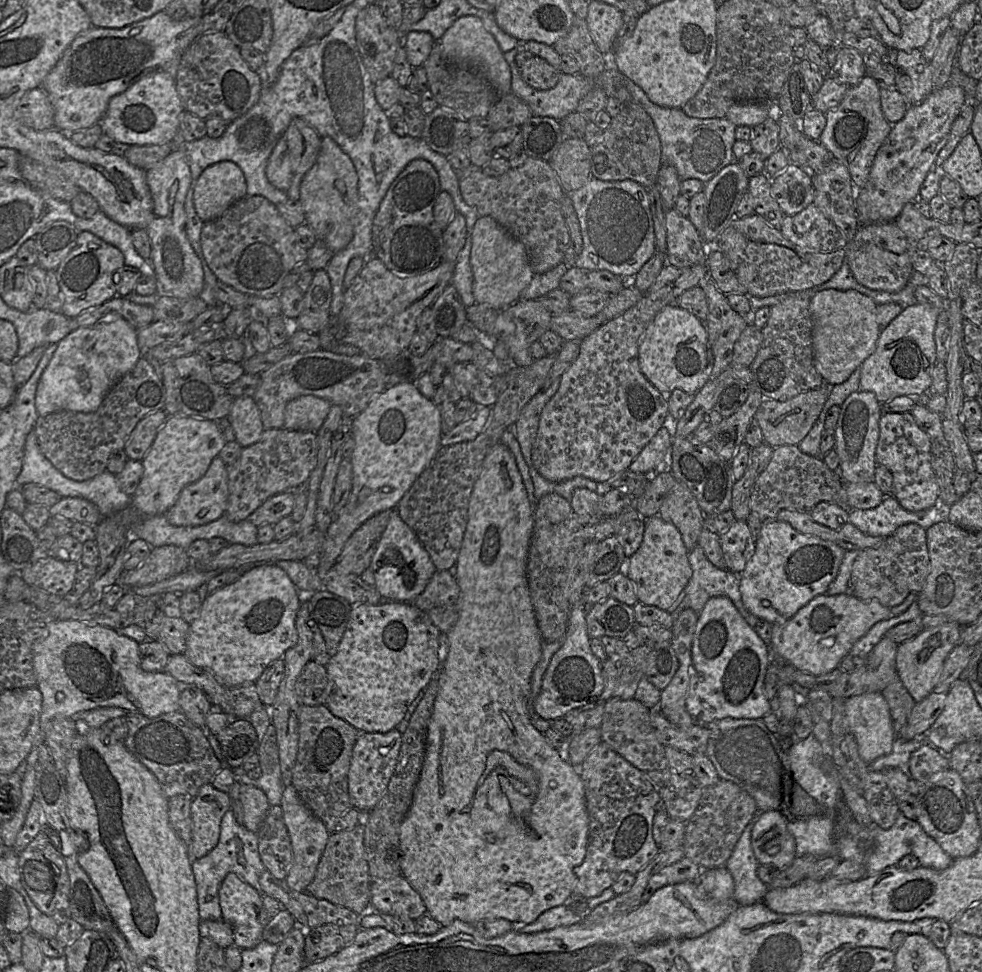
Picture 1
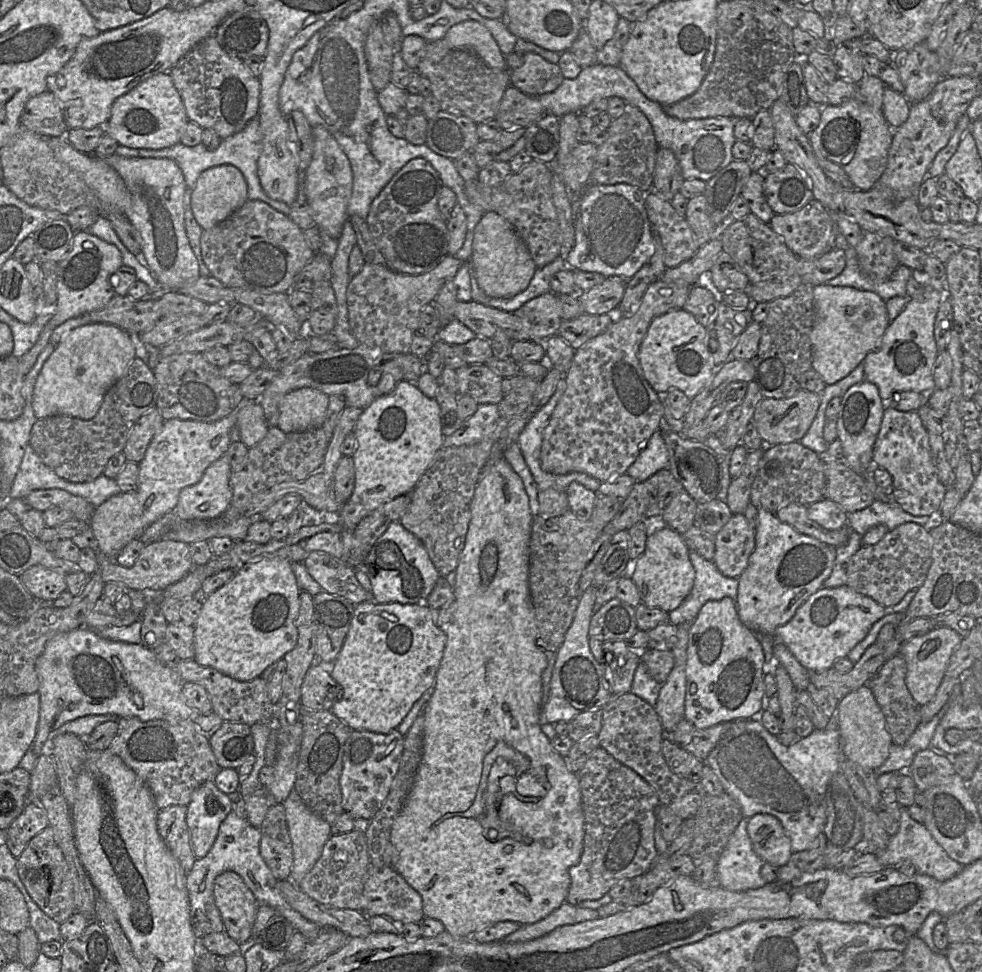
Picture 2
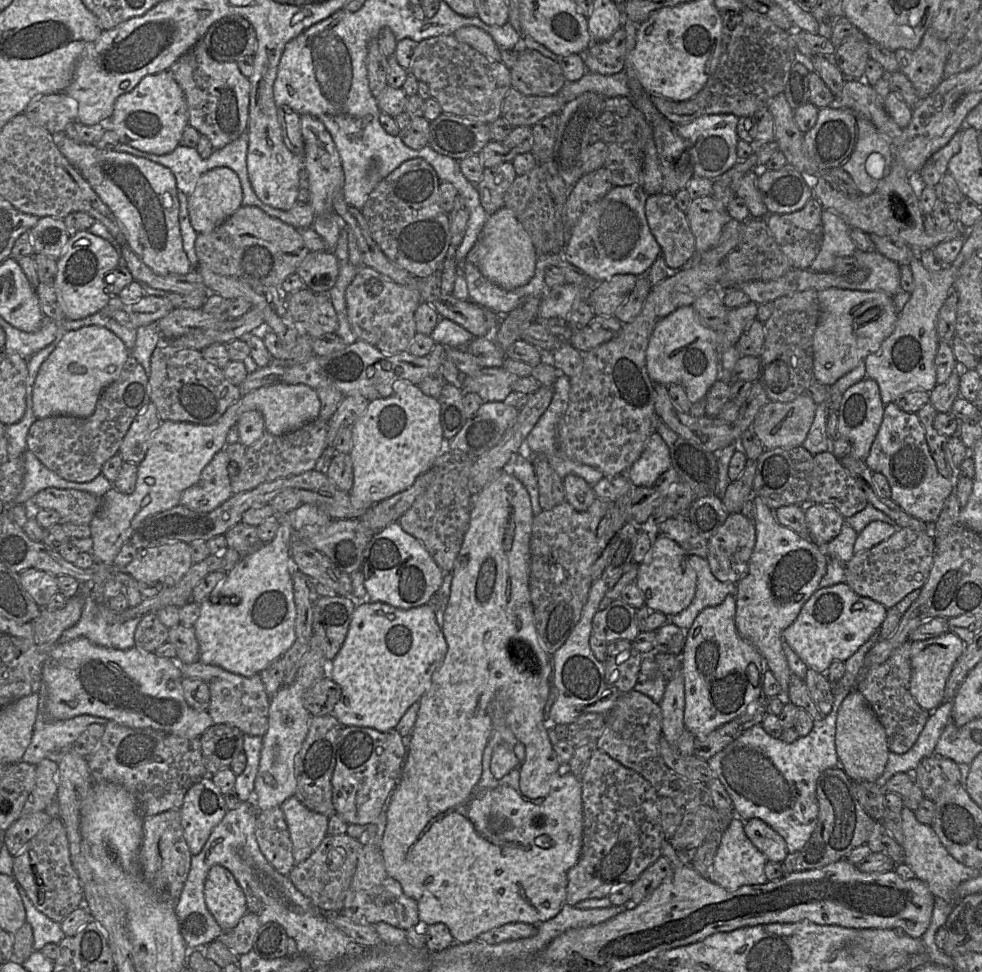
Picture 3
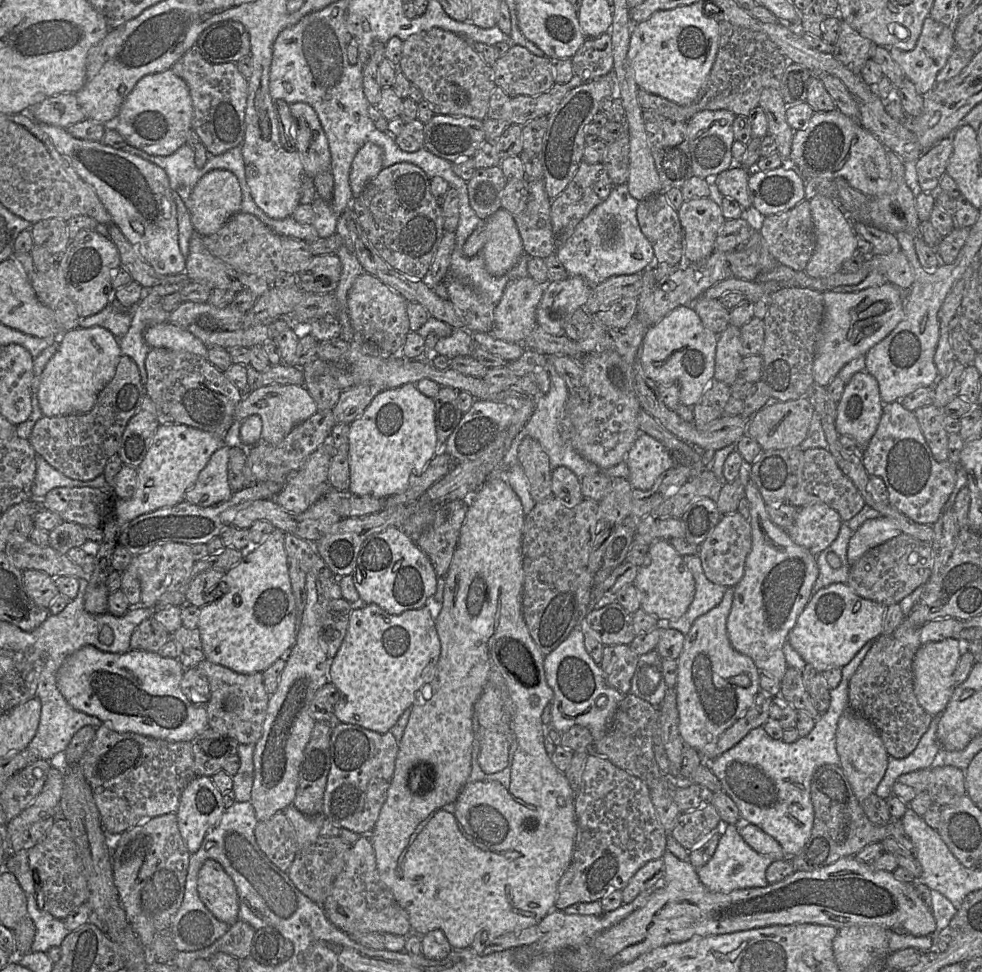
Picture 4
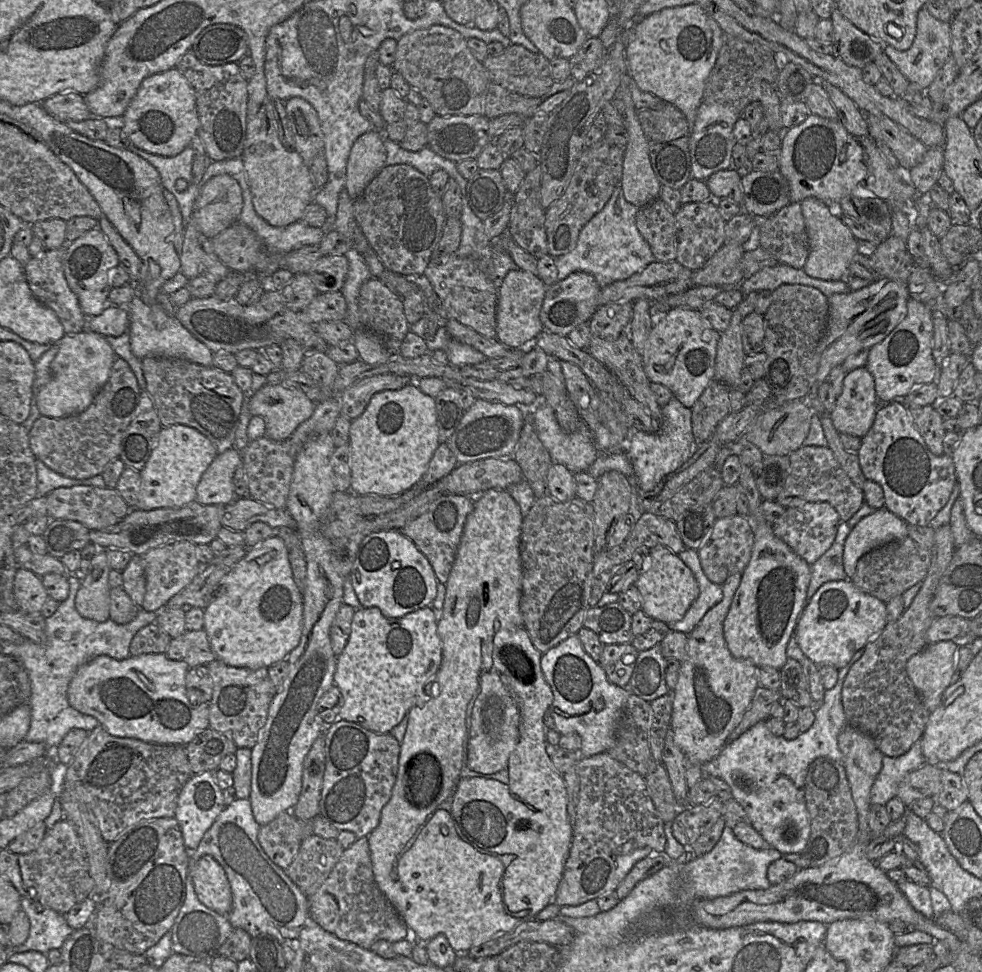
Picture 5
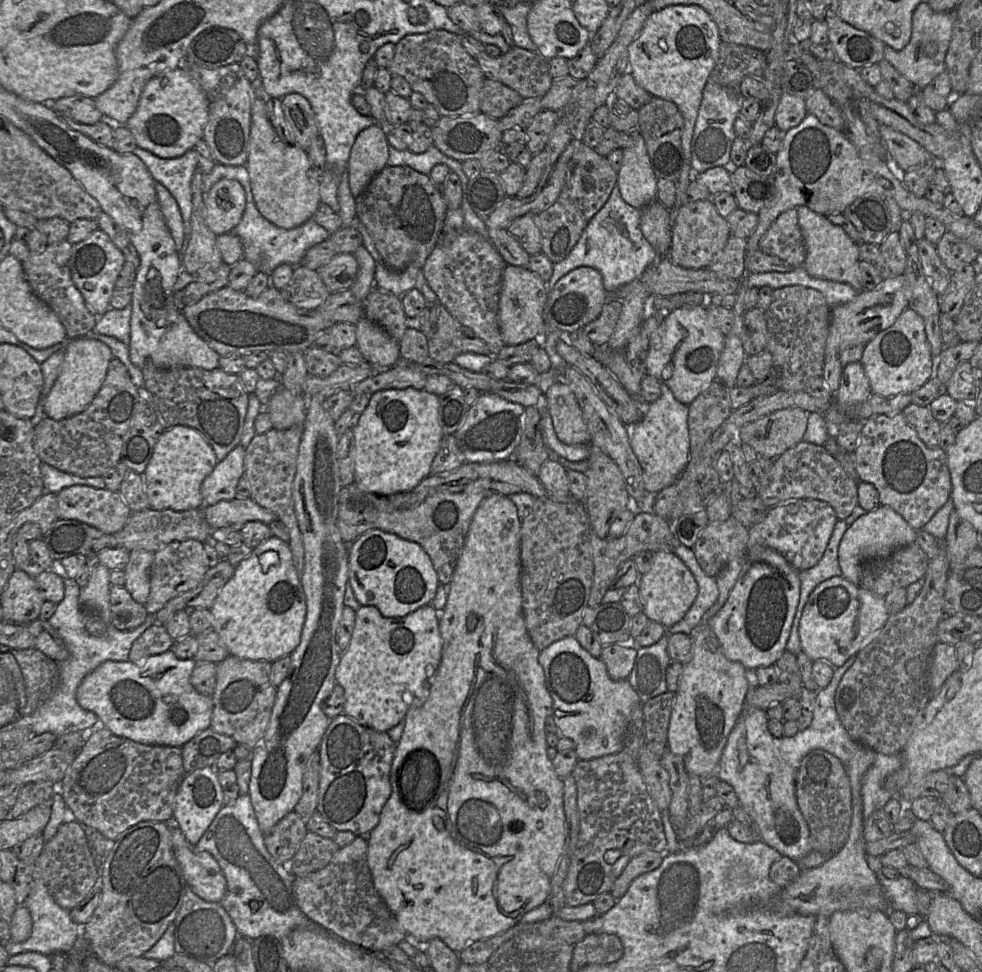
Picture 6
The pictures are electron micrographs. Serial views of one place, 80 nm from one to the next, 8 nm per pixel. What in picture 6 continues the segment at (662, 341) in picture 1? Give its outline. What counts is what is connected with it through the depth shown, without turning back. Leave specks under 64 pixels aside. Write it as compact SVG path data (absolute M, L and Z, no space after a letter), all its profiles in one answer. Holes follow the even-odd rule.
M706 305L677 308L664 318L649 339L646 374L668 386L676 400L690 405L717 379L718 360L724 342L725 335L708 321Z

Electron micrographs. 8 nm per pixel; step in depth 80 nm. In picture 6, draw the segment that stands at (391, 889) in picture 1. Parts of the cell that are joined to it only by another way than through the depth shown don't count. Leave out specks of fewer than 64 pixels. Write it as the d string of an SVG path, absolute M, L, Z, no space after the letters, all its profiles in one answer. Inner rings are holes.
M357 836L352 843L339 848L326 867L295 877L293 893L298 907L313 923L373 954L380 954L408 938L375 890L368 865L367 836Z

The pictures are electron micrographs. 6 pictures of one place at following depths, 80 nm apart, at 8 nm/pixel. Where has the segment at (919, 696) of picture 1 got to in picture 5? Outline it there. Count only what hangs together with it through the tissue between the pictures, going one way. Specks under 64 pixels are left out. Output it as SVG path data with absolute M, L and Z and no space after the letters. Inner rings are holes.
M951 640L930 643L907 661L907 674L930 713L939 707L944 691L956 680L958 648Z

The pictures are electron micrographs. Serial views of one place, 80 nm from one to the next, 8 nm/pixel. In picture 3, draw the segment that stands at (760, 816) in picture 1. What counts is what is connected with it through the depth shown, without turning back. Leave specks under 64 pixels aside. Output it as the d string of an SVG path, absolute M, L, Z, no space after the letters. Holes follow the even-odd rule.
M755 818L745 822L746 836L769 861L782 863L788 855L784 838L761 819Z

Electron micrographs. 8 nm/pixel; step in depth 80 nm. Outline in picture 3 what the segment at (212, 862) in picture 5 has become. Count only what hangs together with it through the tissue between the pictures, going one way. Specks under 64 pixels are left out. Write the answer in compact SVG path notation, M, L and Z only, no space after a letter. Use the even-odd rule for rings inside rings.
M224 867L210 868L204 883L209 912L223 932L233 929L247 913L245 895L233 875Z

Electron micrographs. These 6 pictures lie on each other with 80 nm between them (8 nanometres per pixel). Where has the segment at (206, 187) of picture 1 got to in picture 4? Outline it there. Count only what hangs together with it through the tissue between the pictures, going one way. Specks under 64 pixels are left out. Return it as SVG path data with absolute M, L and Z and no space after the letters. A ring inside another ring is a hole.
M215 169L200 178L187 202L192 226L201 236L216 233L234 214L241 211L242 193L237 177L229 170Z

